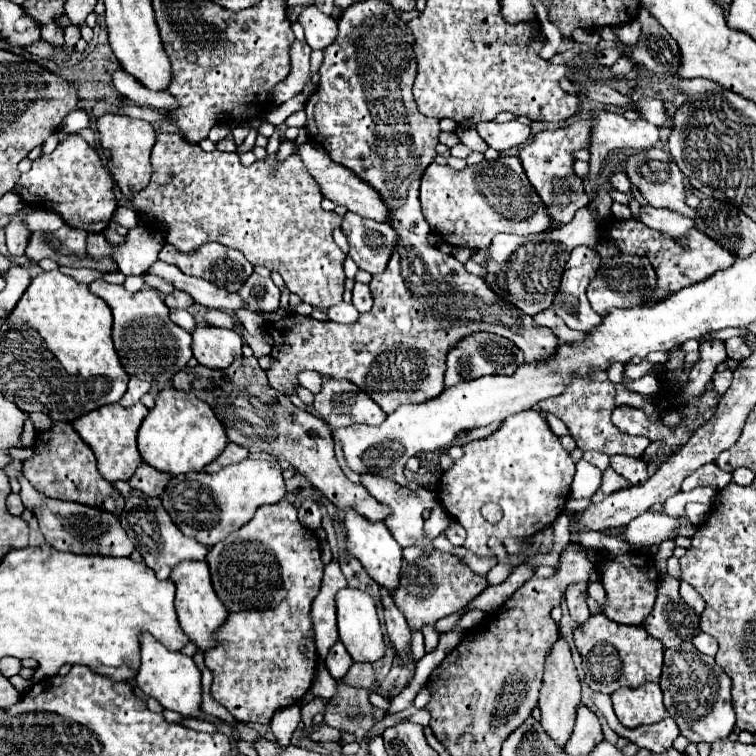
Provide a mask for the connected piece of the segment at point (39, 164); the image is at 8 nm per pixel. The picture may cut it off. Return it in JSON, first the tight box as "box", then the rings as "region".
{"box":[14,133,116,233],"region":[[[70,133],[50,155],[40,155],[32,161],[32,169],[22,173],[14,191],[32,209],[58,213],[66,225],[88,233],[106,231],[116,209],[112,179],[104,169],[98,153],[84,141],[80,133]]]}

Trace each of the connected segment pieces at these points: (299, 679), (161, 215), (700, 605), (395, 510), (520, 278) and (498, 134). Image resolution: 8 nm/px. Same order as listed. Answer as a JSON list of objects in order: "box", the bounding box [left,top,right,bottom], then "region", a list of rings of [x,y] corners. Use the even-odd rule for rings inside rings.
[{"box":[204,499,324,723],"region":[[[282,499],[274,505],[258,507],[256,515],[244,527],[210,547],[206,563],[214,591],[228,609],[224,625],[214,633],[216,645],[204,653],[204,663],[214,675],[212,697],[226,707],[236,721],[270,723],[276,711],[298,703],[314,681],[316,645],[310,625],[310,605],[320,591],[324,575],[320,545],[312,531],[300,525],[296,507]]]},{"box":[132,133,346,311],"region":[[[158,133],[150,161],[154,169],[152,179],[146,189],[134,193],[132,205],[140,215],[146,215],[156,229],[164,231],[166,243],[174,245],[182,253],[196,253],[200,245],[216,241],[242,251],[252,265],[278,271],[288,289],[314,309],[328,311],[332,305],[342,301],[346,281],[342,263],[346,255],[332,239],[332,231],[340,227],[342,217],[320,207],[322,193],[318,183],[310,177],[310,173],[306,173],[306,165],[302,165],[302,159],[296,153],[284,161],[278,159],[278,153],[266,155],[250,167],[244,167],[238,153],[206,153],[198,145],[184,141],[178,133]]]},{"box":[680,581,704,613],"region":[[[686,581],[680,583],[680,595],[682,595],[682,599],[684,599],[694,611],[698,611],[698,613],[704,611],[704,601],[700,599],[700,595],[694,591],[692,585],[686,585]]]},{"box":[362,475,438,547],"region":[[[362,475],[362,485],[370,491],[370,495],[386,505],[390,509],[390,515],[384,519],[386,527],[390,529],[390,533],[394,535],[394,539],[398,541],[400,547],[410,547],[410,545],[416,545],[420,541],[424,541],[424,517],[422,517],[422,511],[426,507],[434,507],[438,505],[438,499],[436,499],[436,493],[434,491],[428,491],[428,489],[416,489],[416,491],[410,491],[406,487],[400,487],[398,483],[390,481],[390,479],[382,479],[382,477],[374,477],[374,475]]]},{"box":[486,209,600,315],"region":[[[578,209],[574,219],[568,225],[562,225],[558,229],[538,233],[534,237],[518,237],[518,235],[506,235],[500,233],[492,239],[492,245],[488,247],[490,259],[486,263],[486,283],[508,303],[516,305],[528,315],[536,315],[552,305],[552,299],[558,291],[558,285],[562,281],[564,265],[570,259],[570,253],[578,245],[596,245],[600,237],[598,223],[590,215],[590,211]]]},{"box":[476,121,530,151],"region":[[[508,121],[508,123],[482,123],[476,125],[478,135],[496,151],[506,151],[510,147],[522,145],[530,137],[530,127],[522,125],[520,121]]]}]

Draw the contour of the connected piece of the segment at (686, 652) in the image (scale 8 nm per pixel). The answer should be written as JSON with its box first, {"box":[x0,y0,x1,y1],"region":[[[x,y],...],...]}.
{"box":[660,641,736,743],"region":[[[688,641],[678,649],[666,649],[660,687],[668,715],[676,721],[680,735],[684,735],[690,743],[714,743],[732,733],[736,719],[730,699],[730,677],[720,665],[716,665],[714,657],[698,653]]]}

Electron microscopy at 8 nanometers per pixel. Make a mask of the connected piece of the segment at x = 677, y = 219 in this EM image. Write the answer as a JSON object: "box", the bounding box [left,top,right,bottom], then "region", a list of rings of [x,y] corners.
{"box":[640,205,694,239],"region":[[[650,205],[640,209],[640,219],[646,227],[650,227],[658,233],[666,233],[674,239],[684,237],[694,227],[694,221],[690,221],[688,217],[682,217],[670,209],[656,209]]]}

